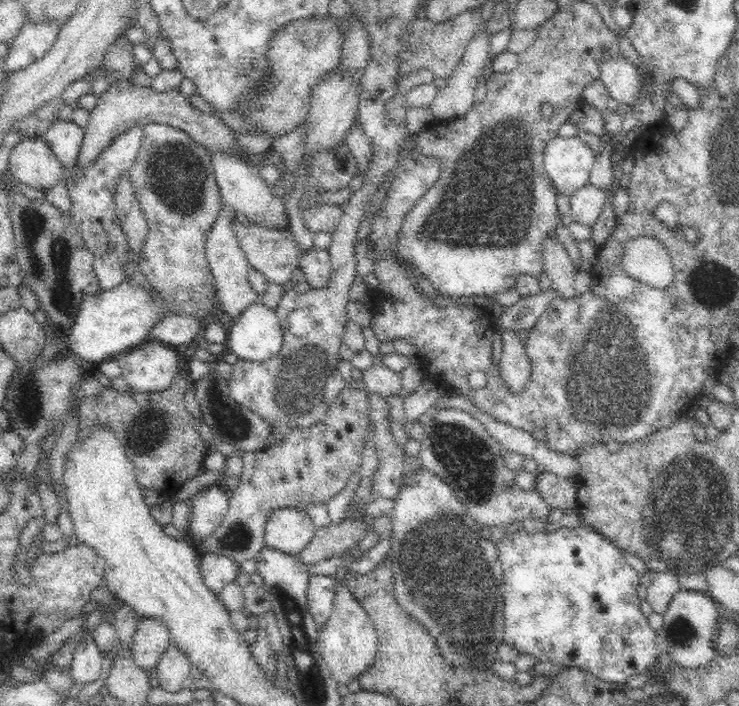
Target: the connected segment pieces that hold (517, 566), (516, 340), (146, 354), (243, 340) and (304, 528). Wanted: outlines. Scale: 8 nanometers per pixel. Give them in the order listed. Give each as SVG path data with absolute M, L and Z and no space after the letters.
M583 523L575 527L560 528L549 535L544 534L542 531L532 536L526 535L523 528L513 541L510 541L507 537L505 538L499 548L498 557L503 570L500 584L503 588L503 640L514 650L517 650L520 655L536 656L541 662L556 662L568 669L576 668L603 682L620 685L628 683L632 676L642 673L654 664L656 656L658 656L656 652L656 636L652 633L646 617L642 615L639 609L641 600L636 596L638 574L630 567L624 554L602 534L594 532Z
M512 329L502 330L503 353L497 363L500 374L512 391L520 391L531 376L531 362L526 334Z
M148 341L114 359L129 390L142 394L164 392L178 374L177 352L163 343Z
M263 302L249 307L244 315L233 322L229 322L228 340L226 347L232 350L242 361L266 362L280 354L284 346L284 334L275 311L267 308Z
M282 508L268 520L264 544L296 557L308 546L316 530L313 520L304 510Z

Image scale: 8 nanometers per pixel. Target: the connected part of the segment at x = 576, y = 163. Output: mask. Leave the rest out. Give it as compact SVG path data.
M577 136L548 142L544 164L558 195L572 197L591 185L590 176L596 155L588 143Z

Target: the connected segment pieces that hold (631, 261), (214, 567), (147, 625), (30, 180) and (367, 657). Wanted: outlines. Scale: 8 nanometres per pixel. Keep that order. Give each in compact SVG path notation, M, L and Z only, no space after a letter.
M641 237L628 242L623 256L623 269L630 278L652 288L668 288L674 269L668 252L660 242Z
M212 551L201 558L200 573L208 588L213 593L220 593L228 584L238 580L240 563L224 554L224 551Z
M141 618L130 646L134 665L144 672L151 671L157 668L167 652L170 637L159 620Z
M42 136L21 140L9 156L6 172L35 191L46 192L62 180L62 164Z
M336 585L334 608L328 622L319 628L318 651L338 685L348 685L373 666L378 649L378 631L367 612L352 596L348 587Z

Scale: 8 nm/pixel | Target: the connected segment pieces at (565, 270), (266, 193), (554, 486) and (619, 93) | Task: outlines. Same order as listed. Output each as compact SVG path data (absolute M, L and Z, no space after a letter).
M557 232L548 234L548 238L544 240L543 270L552 281L551 286L561 294L561 299L576 296L573 277L576 270L565 243L559 238Z
M211 154L216 174L216 181L220 188L224 204L234 212L240 212L248 221L256 222L259 226L280 233L292 234L290 214L286 208L285 200L275 194L275 190L262 179L259 170L246 163L226 157L225 154Z
M551 472L536 473L535 488L543 501L551 510L560 510L563 516L570 514L570 510L577 509L577 485L575 480L558 478Z
M618 55L604 57L599 62L599 79L610 91L611 98L615 98L621 107L620 116L635 103L637 97L639 74L634 62Z

